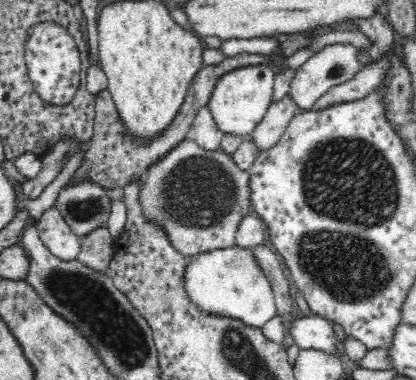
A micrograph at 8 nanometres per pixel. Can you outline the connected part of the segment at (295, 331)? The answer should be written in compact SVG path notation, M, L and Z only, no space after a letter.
M316 314L310 316L304 315L304 317L299 317L297 320L293 321L290 332L294 338L295 344L300 349L317 349L336 358L340 355L340 349L338 349L340 340L338 340L338 335L334 332L334 325L332 325L331 319Z

